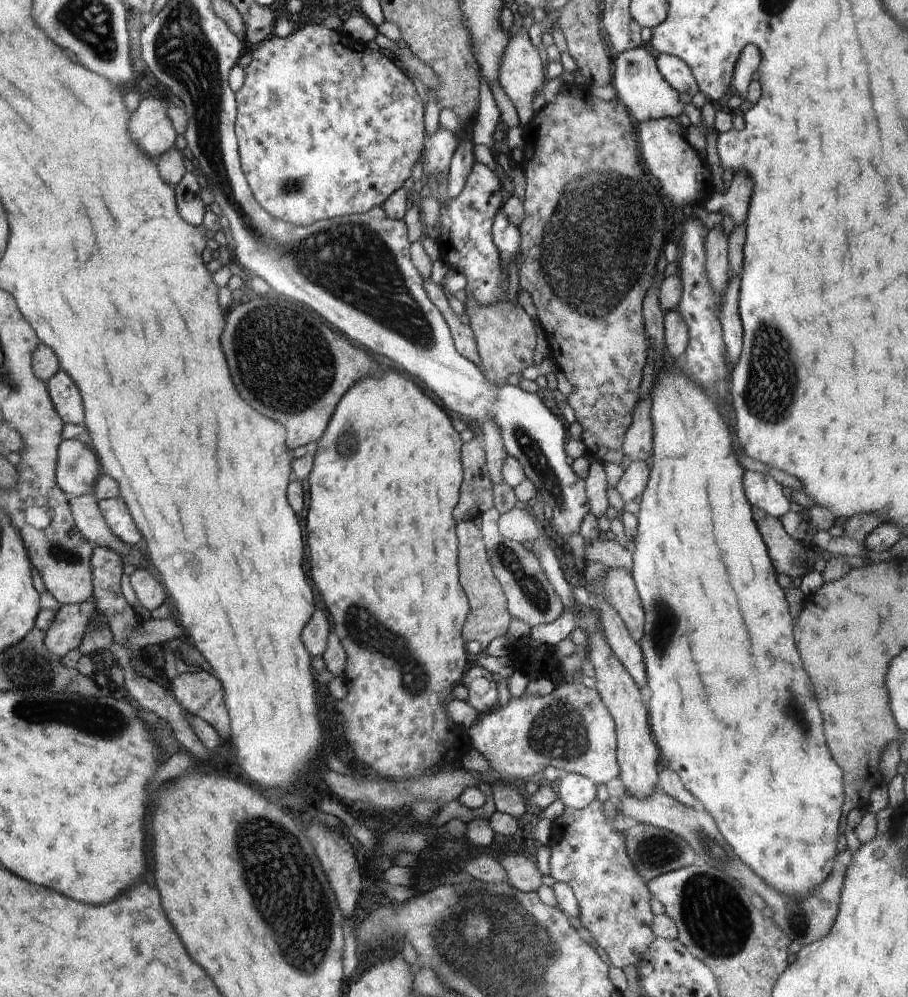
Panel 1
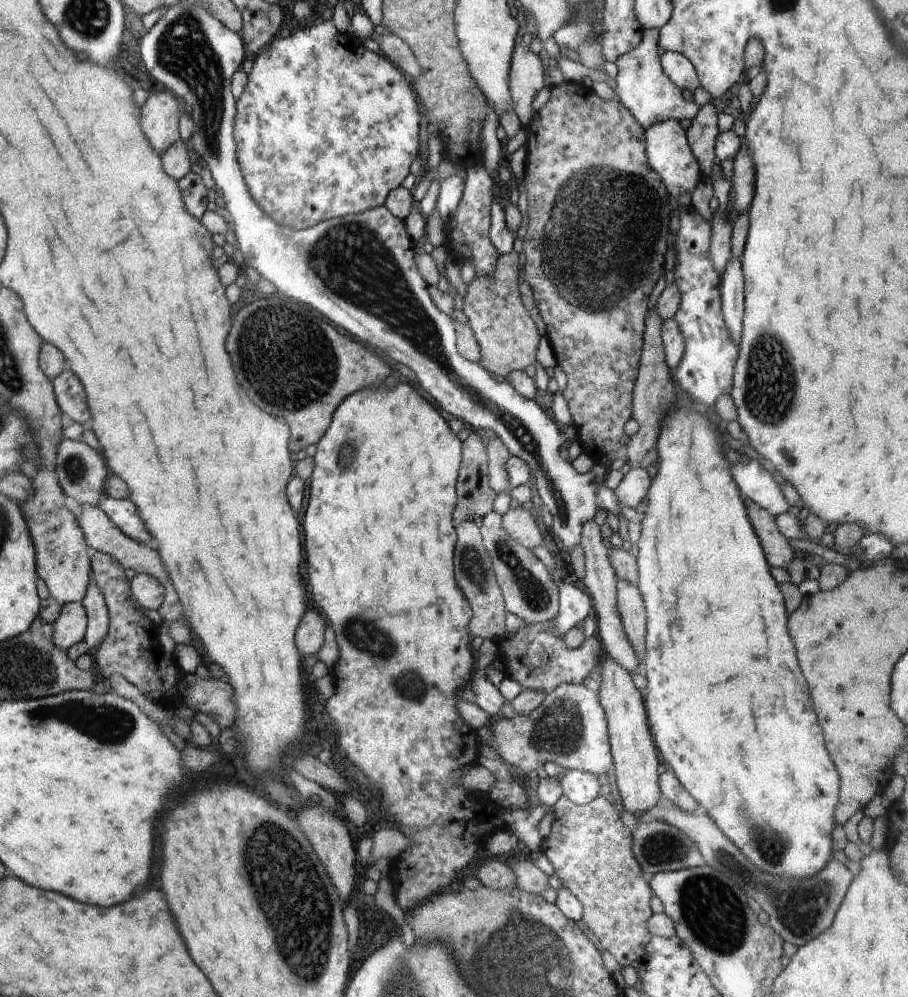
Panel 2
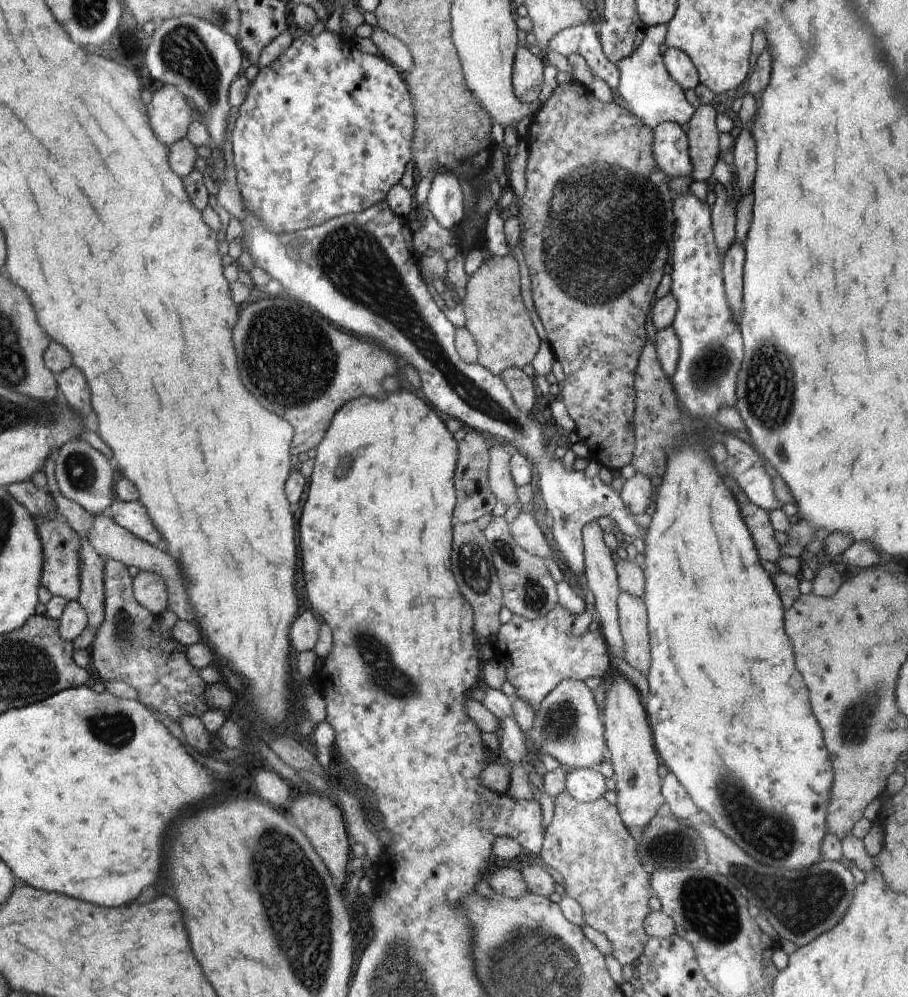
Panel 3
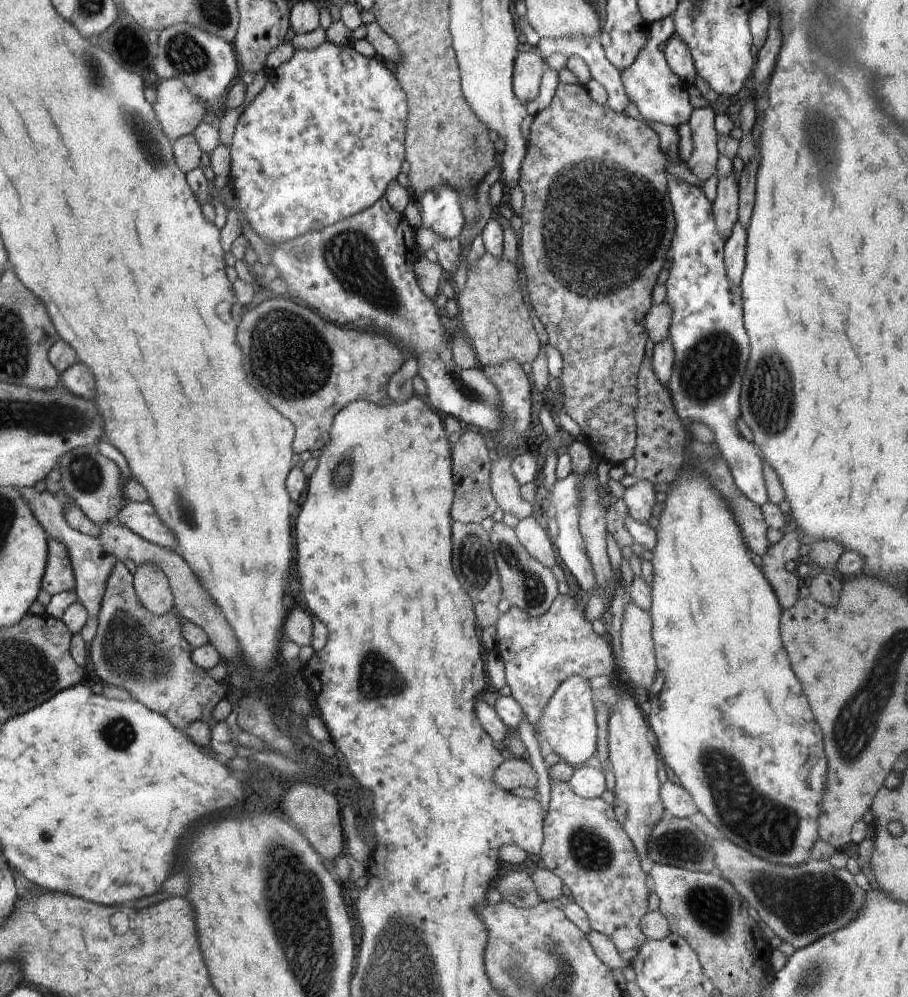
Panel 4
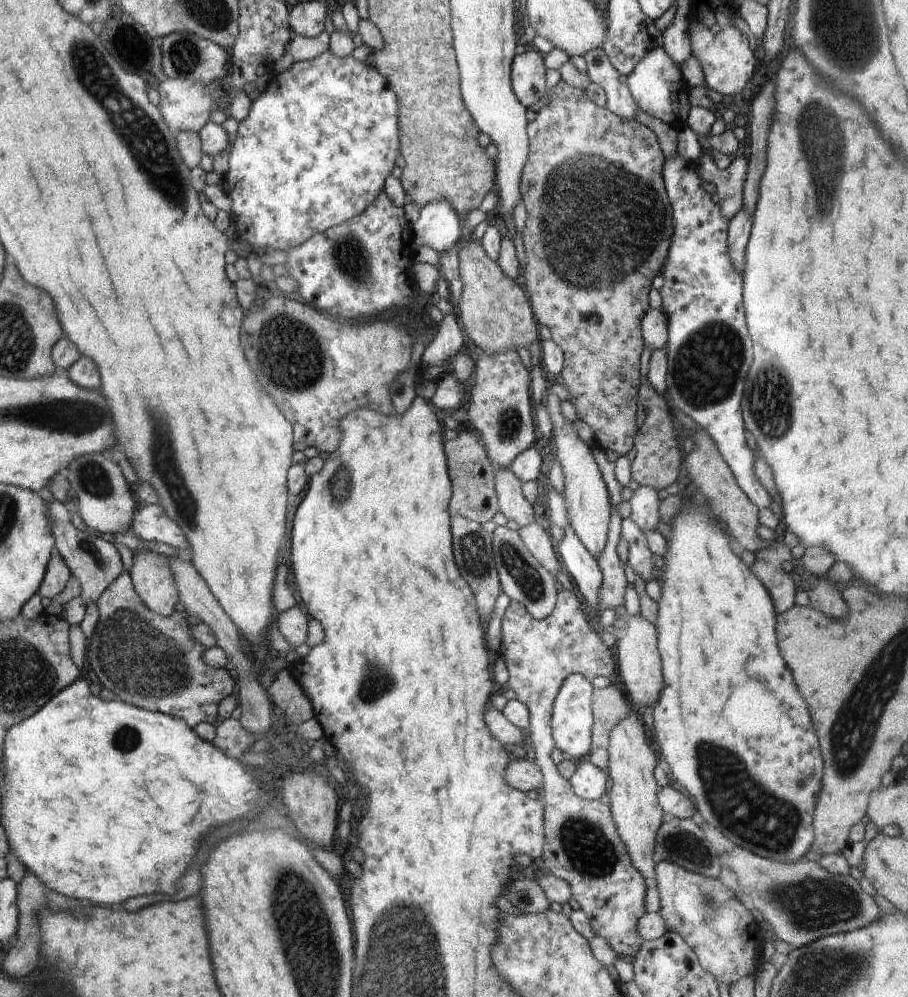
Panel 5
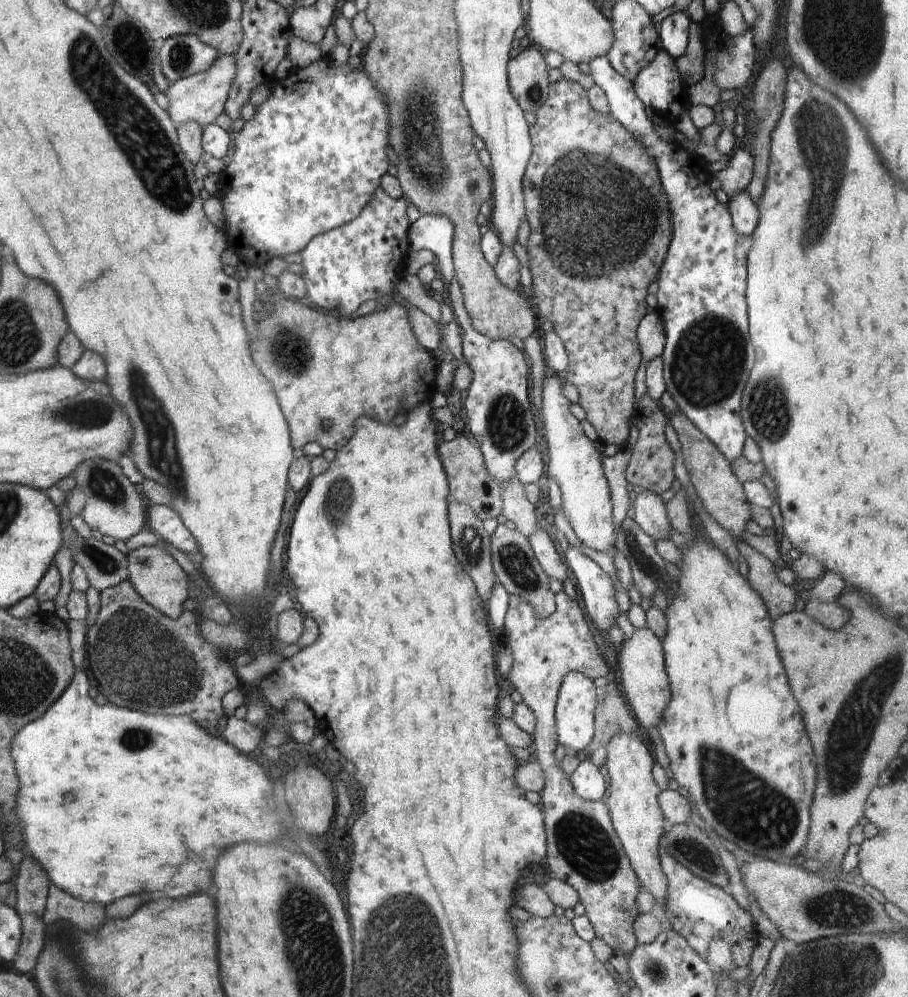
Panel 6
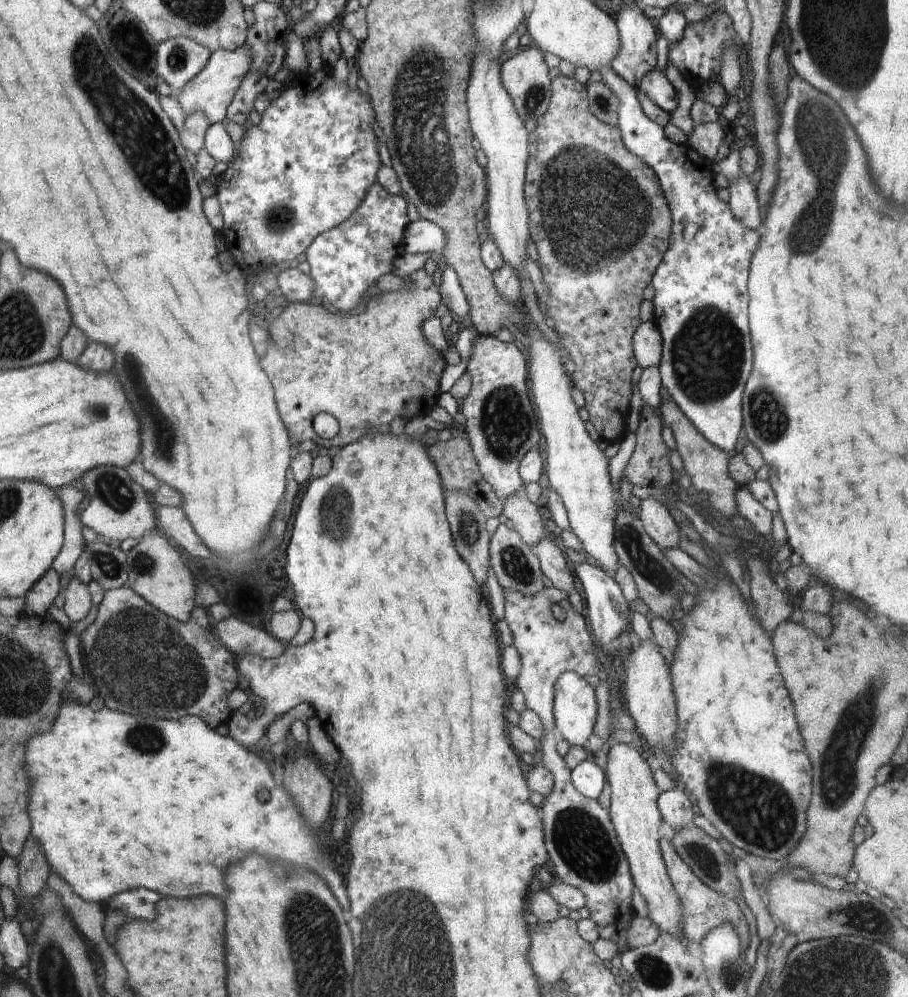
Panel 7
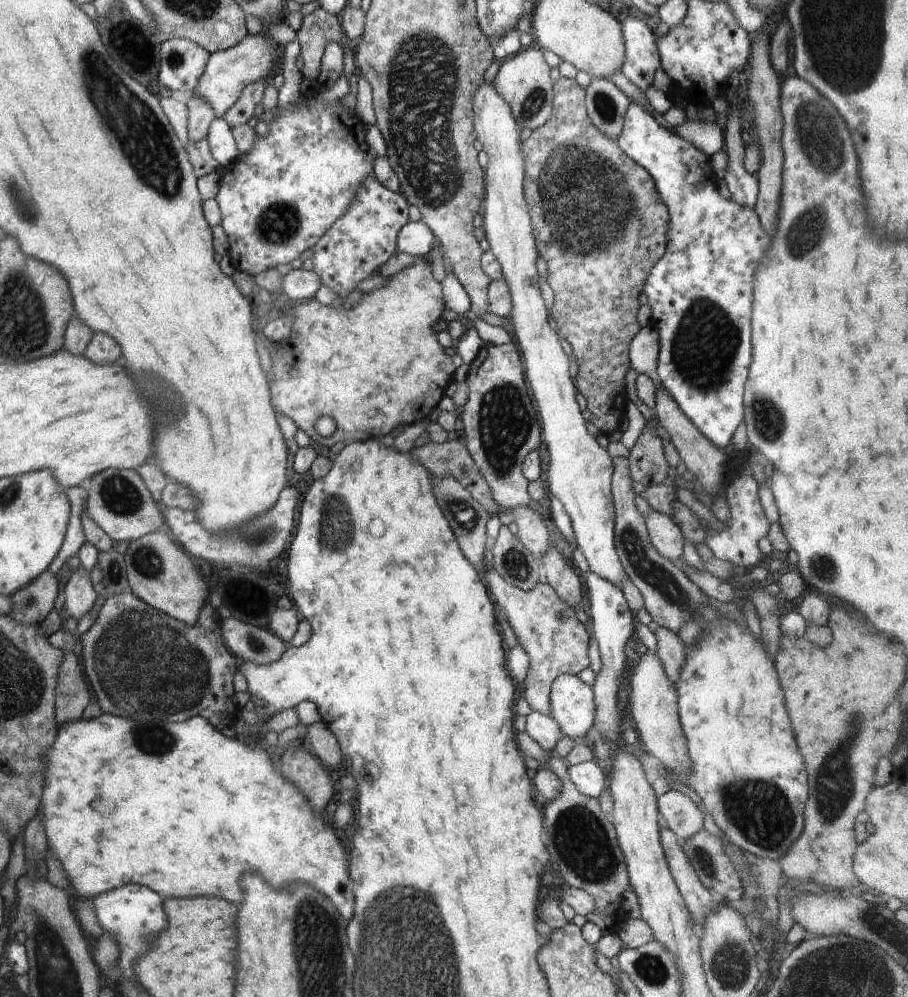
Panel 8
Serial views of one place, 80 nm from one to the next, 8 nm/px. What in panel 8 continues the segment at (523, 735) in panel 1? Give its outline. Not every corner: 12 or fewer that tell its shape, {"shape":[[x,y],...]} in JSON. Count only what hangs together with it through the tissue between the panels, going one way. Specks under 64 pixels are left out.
{"shape":[[576,675],[551,684],[551,717],[564,735],[595,724],[593,688]]}

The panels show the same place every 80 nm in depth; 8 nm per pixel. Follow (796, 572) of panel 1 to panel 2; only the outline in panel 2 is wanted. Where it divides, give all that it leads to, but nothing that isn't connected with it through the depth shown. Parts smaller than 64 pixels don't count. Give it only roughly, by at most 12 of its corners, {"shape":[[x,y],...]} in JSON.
{"shape":[[744,496],[768,564],[786,569],[800,553],[788,545],[773,514]]}

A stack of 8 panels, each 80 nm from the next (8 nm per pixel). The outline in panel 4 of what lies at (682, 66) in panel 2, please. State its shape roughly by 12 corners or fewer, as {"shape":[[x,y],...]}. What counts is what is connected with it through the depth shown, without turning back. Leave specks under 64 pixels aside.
{"shape":[[672,35],[662,47],[686,86],[697,74],[688,45]]}

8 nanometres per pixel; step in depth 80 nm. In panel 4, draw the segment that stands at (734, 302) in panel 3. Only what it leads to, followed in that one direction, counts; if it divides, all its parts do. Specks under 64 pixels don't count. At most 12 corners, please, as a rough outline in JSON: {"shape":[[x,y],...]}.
{"shape":[[736,221],[725,240],[727,277],[741,285],[745,269],[747,229]]}

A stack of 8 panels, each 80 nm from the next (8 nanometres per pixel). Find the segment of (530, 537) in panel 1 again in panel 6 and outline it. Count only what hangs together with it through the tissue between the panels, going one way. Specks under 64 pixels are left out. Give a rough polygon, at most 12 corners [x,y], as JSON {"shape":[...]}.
{"shape":[[538,528],[528,540],[542,570],[563,583],[568,566],[552,532]]}

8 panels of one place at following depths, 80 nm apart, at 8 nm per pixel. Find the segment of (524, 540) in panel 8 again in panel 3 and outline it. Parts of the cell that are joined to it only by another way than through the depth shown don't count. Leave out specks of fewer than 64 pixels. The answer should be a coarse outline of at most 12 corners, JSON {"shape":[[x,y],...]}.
{"shape":[[509,447],[489,448],[489,487],[507,508],[519,502]]}

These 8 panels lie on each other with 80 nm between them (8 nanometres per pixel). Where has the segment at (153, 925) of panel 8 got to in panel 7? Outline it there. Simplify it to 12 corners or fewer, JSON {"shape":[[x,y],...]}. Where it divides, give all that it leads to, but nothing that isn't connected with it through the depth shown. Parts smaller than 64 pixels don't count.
{"shape":[[132,888],[101,902],[130,920],[154,920],[162,896]]}

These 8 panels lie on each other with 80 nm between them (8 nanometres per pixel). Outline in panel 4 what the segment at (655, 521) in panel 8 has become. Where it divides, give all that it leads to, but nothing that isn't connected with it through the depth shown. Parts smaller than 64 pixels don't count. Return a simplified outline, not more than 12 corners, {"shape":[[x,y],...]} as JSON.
{"shape":[[637,481],[625,488],[629,516],[647,525],[656,504],[654,485]]}

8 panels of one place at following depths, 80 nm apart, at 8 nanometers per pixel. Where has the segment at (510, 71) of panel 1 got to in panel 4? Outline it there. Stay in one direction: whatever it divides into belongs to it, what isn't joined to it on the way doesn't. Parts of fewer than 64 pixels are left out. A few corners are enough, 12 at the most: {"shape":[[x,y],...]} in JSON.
{"shape":[[521,48],[513,62],[513,91],[527,105],[539,96],[546,64]]}

